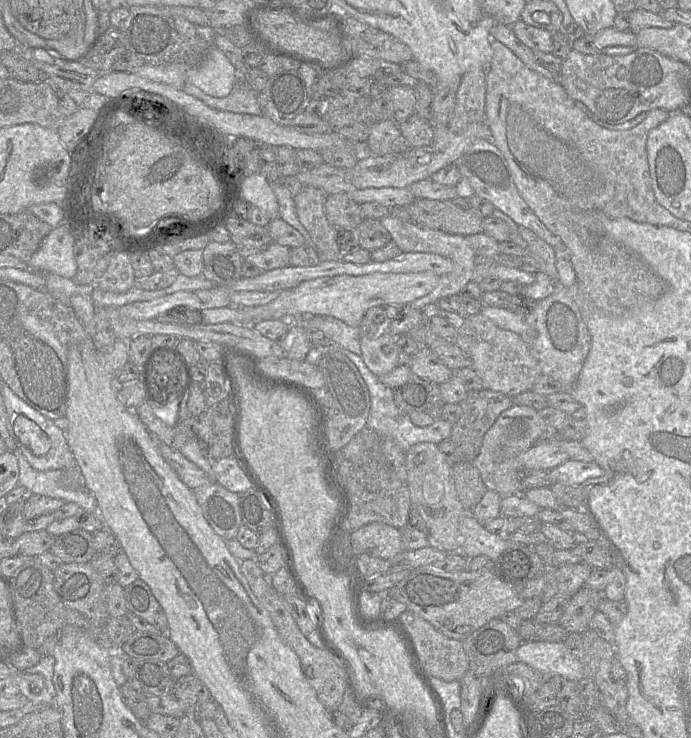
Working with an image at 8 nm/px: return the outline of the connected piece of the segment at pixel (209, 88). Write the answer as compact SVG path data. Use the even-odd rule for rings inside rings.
M215 46L210 47L204 59L196 67L187 70L187 82L213 97L227 96L233 88L235 76L235 67L226 55Z

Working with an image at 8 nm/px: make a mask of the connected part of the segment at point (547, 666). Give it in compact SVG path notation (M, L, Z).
M522 641L517 649L517 659L545 677L561 676L573 682L579 682L585 678L582 659L576 657L564 642Z

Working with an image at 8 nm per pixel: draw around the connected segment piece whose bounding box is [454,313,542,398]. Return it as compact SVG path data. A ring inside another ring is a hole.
M481 313L468 316L457 330L454 340L472 359L472 368L483 381L484 389L501 392L510 398L531 391L542 375L541 367L522 337L495 325Z

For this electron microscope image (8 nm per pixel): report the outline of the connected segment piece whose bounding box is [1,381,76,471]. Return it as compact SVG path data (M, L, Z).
M3 381L1 395L7 412L9 435L14 440L17 450L32 468L38 471L64 470L76 465L63 430L20 399Z

